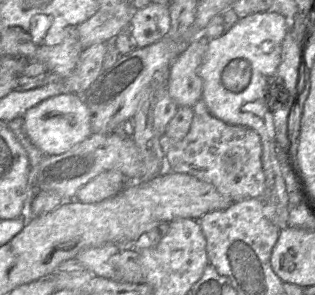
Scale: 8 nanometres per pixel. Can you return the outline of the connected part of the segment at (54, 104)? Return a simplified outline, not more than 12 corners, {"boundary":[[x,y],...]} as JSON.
{"boundary":[[74,93],[26,111],[26,135],[45,155],[63,154],[92,134]]}

